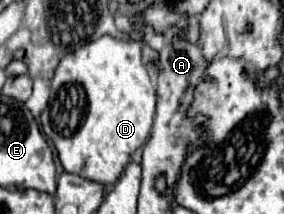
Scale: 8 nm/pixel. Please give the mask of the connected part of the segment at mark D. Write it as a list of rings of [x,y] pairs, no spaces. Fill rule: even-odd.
[[[103,35],[61,59],[51,81],[49,105],[41,113],[41,127],[53,141],[59,161],[67,173],[75,173],[103,185],[113,185],[121,177],[125,165],[131,161],[131,155],[149,139],[155,103],[157,87],[149,77],[149,69],[141,63],[141,45]]]

